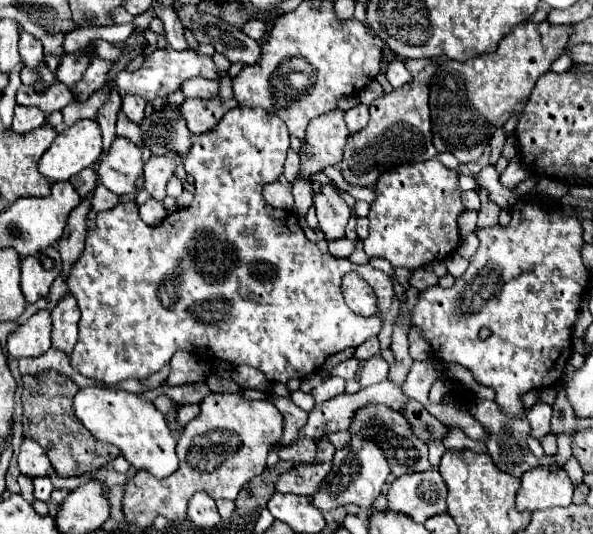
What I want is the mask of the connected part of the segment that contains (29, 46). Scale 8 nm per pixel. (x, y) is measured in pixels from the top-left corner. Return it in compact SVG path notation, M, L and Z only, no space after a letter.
M19 28L19 54L25 68L37 70L45 64L43 44L39 44L39 40L35 40L35 36L31 36L29 32L23 32L23 28Z

